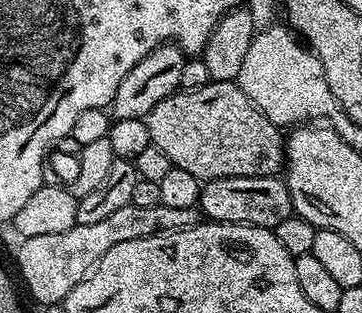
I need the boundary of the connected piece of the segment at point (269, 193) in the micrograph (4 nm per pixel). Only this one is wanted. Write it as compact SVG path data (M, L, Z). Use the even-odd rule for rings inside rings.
M235 176L234 178L211 179L201 188L199 209L208 221L230 222L244 226L272 228L293 214L289 189L280 177L256 178Z

